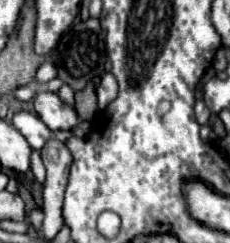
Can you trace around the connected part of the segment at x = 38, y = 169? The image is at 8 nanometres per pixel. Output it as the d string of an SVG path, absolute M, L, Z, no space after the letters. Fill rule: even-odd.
M33 154L31 156L31 172L35 174L35 180L43 186L43 182L45 182L45 166L43 166L39 154Z

